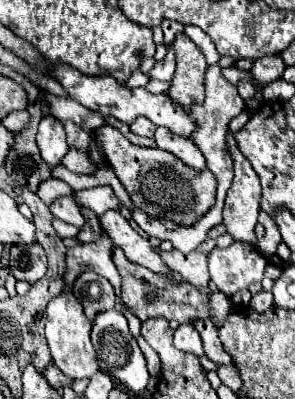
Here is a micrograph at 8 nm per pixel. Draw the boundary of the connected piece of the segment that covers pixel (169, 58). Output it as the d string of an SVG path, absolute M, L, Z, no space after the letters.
M169 48L165 60L161 60L161 62L157 62L157 64L153 66L153 70L149 72L149 78L163 82L163 80L171 80L171 78L173 78L173 72L175 72L175 54L173 54L173 50Z

